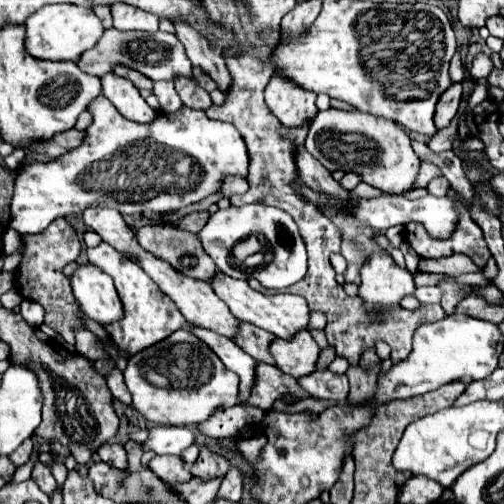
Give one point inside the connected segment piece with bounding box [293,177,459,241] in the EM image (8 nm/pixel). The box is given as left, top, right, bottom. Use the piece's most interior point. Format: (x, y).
(439, 216)

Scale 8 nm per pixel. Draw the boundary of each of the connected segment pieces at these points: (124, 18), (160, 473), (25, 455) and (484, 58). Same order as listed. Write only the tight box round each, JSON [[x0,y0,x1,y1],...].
[[111,3,159,33],[147,455,191,483],[9,439,33,467],[471,53,493,79]]

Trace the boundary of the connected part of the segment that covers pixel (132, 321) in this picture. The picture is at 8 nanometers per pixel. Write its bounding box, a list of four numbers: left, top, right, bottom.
[87,243,187,357]

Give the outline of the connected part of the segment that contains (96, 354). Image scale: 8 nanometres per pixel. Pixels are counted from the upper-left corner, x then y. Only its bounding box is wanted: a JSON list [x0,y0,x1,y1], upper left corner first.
[75,327,109,361]

